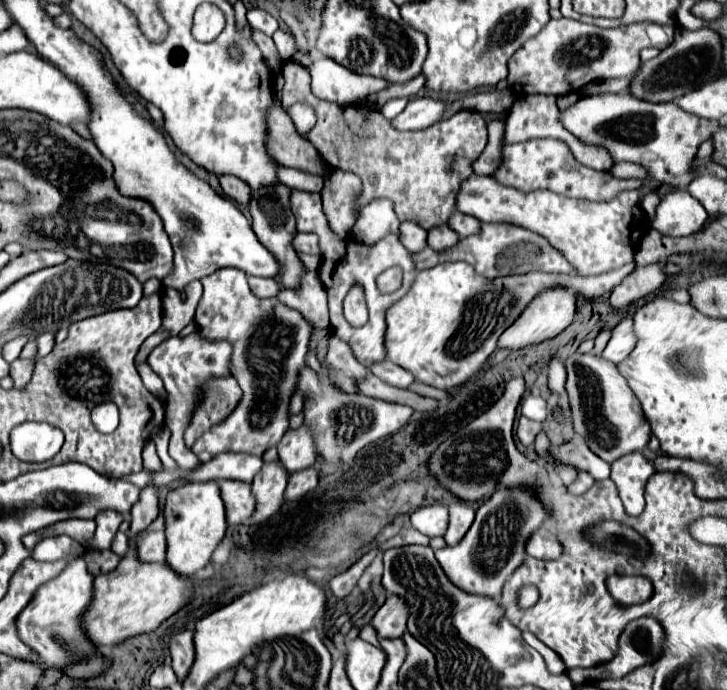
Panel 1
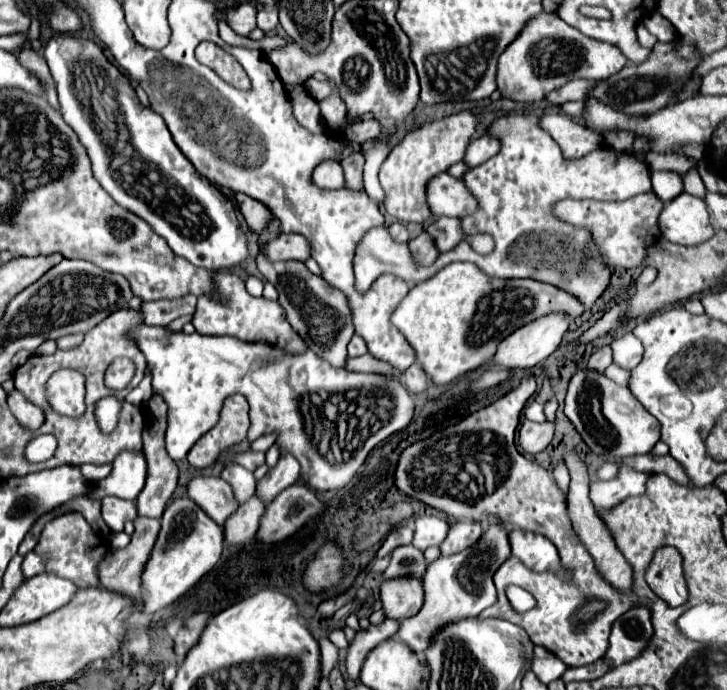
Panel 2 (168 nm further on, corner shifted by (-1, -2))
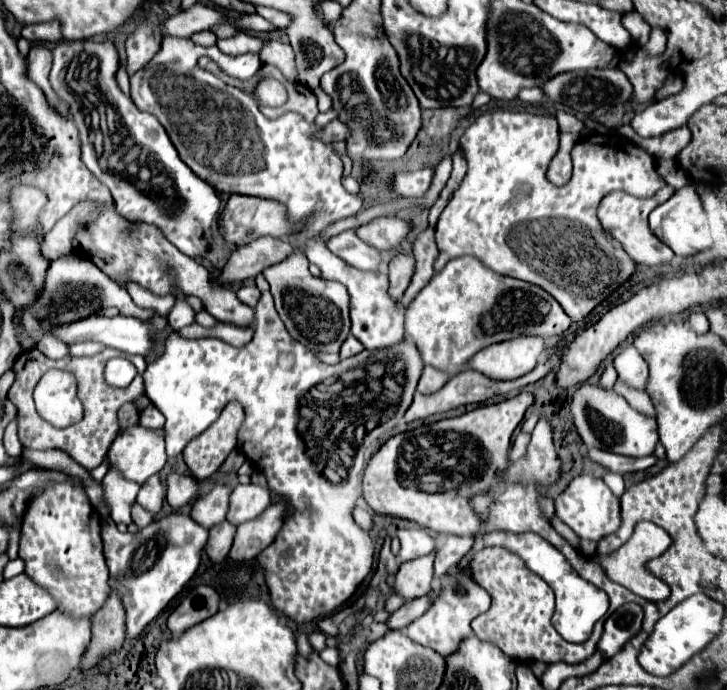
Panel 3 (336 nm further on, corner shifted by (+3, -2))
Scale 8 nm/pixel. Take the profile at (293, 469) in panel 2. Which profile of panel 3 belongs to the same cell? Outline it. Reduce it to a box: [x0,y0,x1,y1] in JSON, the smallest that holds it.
[226,484,270,526]

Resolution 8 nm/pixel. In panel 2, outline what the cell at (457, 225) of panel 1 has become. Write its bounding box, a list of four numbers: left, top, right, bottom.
[426,218,466,252]

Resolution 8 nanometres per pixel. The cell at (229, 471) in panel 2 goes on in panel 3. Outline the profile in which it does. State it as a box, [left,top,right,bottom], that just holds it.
[190,486,230,530]

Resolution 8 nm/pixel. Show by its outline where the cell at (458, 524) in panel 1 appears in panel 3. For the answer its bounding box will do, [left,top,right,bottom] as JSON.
[434,536,474,580]

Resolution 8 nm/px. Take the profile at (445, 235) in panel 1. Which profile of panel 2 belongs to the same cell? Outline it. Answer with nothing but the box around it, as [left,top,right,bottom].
[408,232,440,264]

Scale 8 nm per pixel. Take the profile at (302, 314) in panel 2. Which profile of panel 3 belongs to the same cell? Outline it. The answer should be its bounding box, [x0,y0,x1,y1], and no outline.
[262,250,350,352]

